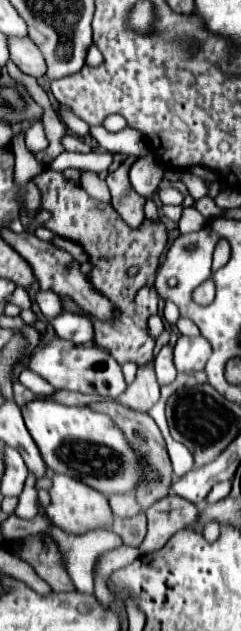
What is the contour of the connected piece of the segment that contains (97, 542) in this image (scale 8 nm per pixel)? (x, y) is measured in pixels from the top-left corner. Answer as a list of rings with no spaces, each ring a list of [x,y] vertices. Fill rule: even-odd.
[[[52,524],[50,538],[56,542],[62,558],[66,560],[68,576],[72,578],[76,590],[92,592],[94,582],[84,582],[92,576],[96,558],[114,546],[122,546],[122,540],[112,530],[94,530],[82,536],[72,536]]]

